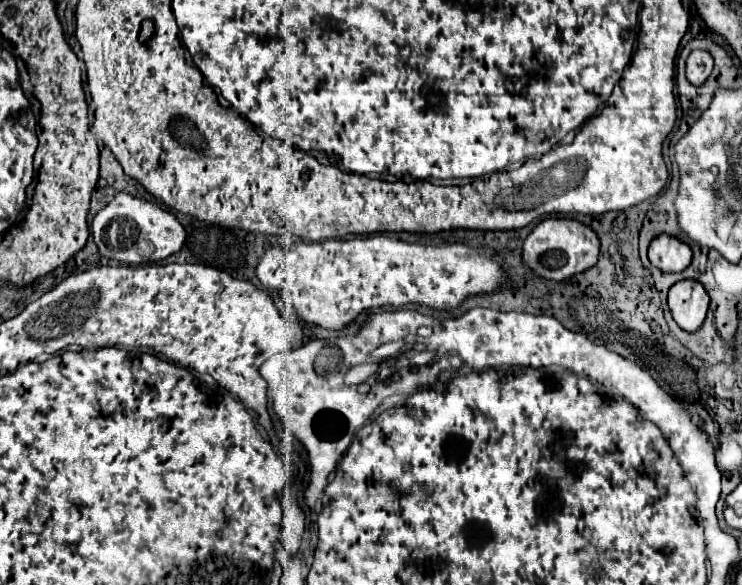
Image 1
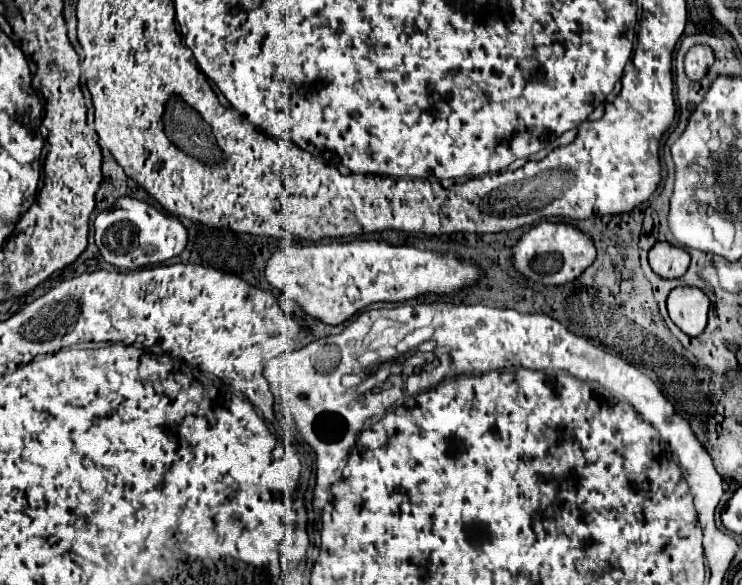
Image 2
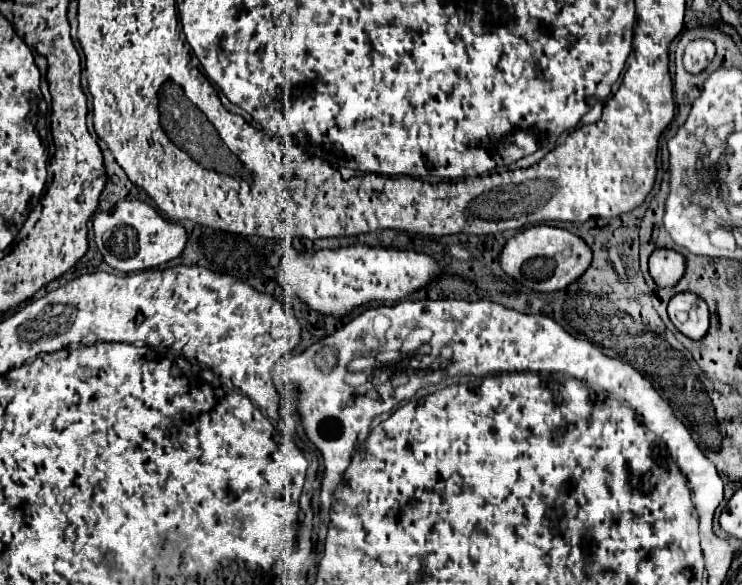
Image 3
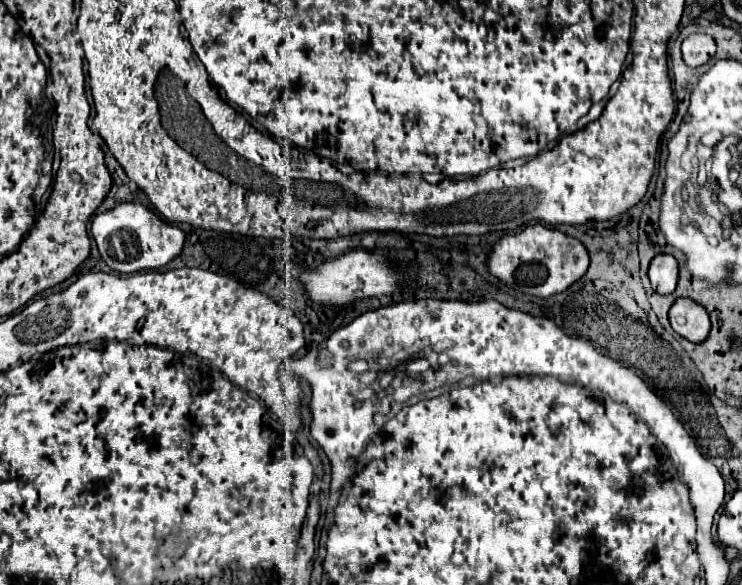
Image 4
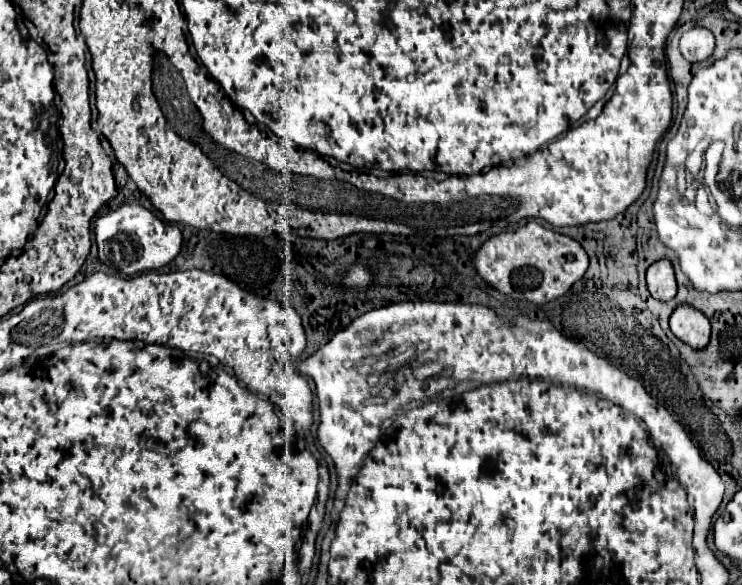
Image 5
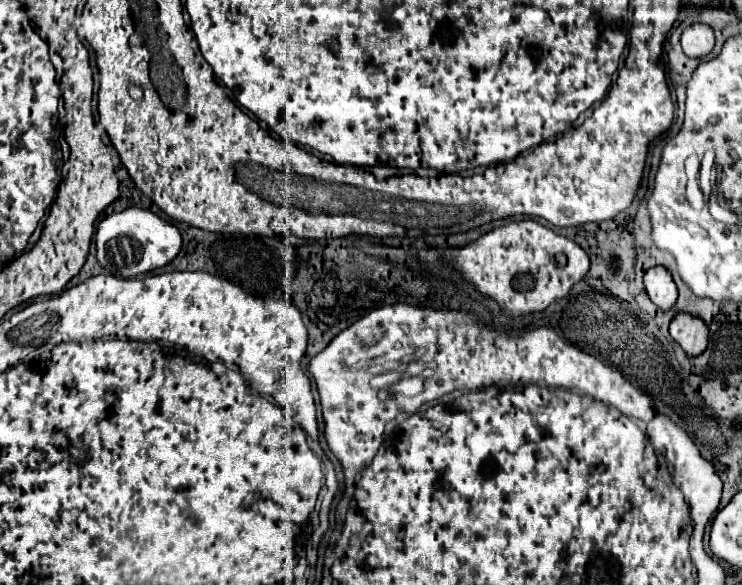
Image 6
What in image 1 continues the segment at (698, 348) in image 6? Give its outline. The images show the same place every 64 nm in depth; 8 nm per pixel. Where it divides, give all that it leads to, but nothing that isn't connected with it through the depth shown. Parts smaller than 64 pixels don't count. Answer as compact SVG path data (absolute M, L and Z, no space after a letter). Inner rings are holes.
M682 280L674 284L668 292L668 308L672 318L682 330L696 332L706 318L708 312L708 294L700 282Z

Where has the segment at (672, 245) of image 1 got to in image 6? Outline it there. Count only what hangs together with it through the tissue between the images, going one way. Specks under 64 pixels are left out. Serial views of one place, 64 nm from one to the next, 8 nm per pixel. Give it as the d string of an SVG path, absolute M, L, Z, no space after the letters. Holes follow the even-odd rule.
M654 266L644 274L644 288L646 288L650 300L660 310L666 312L676 304L676 298L678 298L676 284L664 266Z

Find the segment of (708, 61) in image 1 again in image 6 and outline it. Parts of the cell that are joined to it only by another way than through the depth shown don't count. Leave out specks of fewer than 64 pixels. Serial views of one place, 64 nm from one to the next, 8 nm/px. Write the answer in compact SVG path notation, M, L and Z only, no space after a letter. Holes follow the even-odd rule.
M694 22L682 32L682 50L690 58L702 58L714 48L714 30L708 24Z

